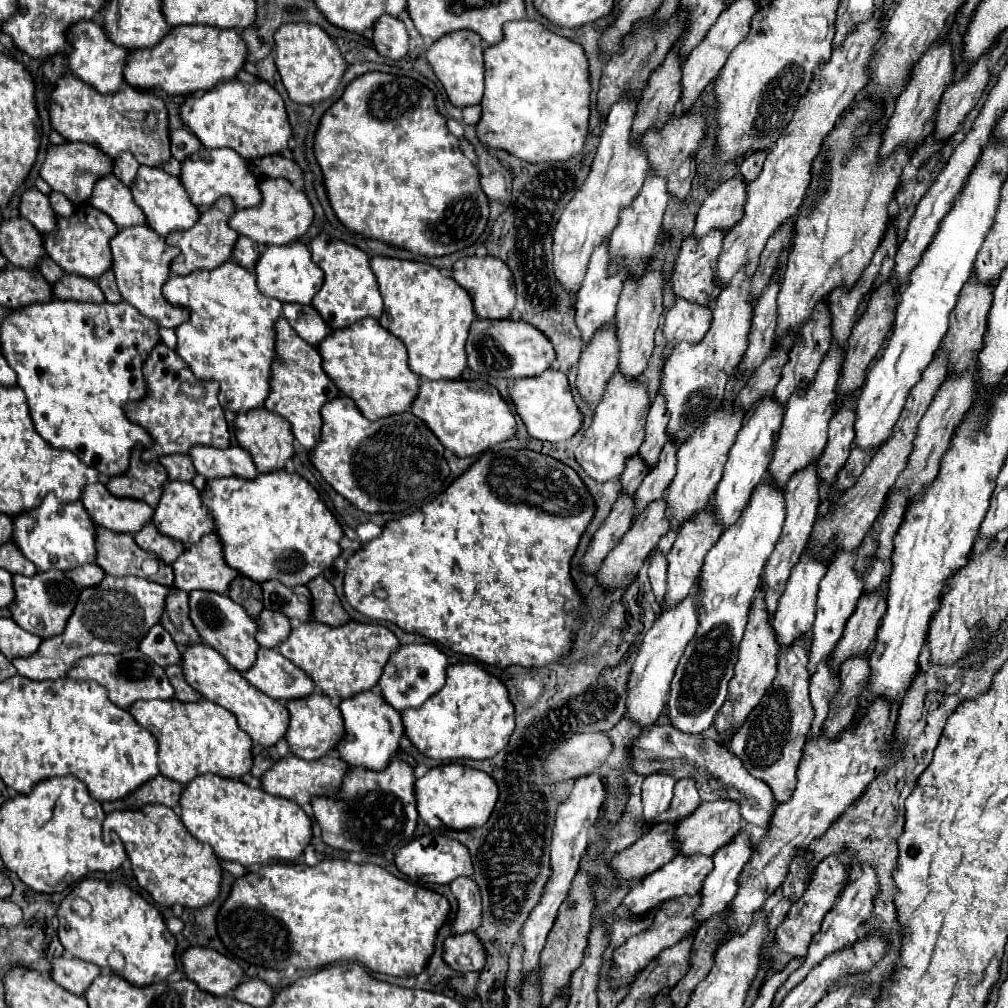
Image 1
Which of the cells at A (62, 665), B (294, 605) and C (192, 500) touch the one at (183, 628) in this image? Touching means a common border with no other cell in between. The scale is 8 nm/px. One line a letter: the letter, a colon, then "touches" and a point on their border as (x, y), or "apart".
A: touches (165, 605)
B: apart
C: apart

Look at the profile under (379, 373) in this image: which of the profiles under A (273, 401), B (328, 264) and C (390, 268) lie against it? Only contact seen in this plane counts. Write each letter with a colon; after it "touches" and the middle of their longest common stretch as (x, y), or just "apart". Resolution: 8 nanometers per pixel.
A: touches (326, 372)
B: touches (355, 322)
C: touches (404, 345)

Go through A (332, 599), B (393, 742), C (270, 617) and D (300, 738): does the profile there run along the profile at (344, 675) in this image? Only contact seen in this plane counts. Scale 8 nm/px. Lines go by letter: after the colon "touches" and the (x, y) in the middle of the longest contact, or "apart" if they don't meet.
A: touches (328, 624)
B: touches (357, 693)
C: touches (287, 637)
D: touches (325, 694)

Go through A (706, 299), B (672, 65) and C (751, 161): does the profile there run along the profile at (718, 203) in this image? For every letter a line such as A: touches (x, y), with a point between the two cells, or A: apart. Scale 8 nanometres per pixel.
A: touches (708, 232)
B: apart
C: touches (743, 179)

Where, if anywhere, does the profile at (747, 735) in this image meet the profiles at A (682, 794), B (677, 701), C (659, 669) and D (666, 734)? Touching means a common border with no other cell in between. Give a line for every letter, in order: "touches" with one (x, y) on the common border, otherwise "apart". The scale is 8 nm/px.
A: apart
B: apart
C: apart
D: touches (753, 775)

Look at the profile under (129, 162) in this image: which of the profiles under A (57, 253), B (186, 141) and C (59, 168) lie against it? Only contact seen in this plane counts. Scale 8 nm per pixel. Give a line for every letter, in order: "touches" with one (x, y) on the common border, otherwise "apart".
A: apart
B: apart
C: touches (112, 166)

